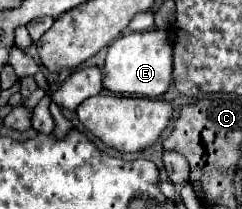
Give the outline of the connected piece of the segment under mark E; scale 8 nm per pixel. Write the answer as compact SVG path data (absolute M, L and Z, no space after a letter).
M167 30L129 32L107 48L103 62L103 88L113 94L131 94L143 98L159 98L167 92L171 82L171 42Z

